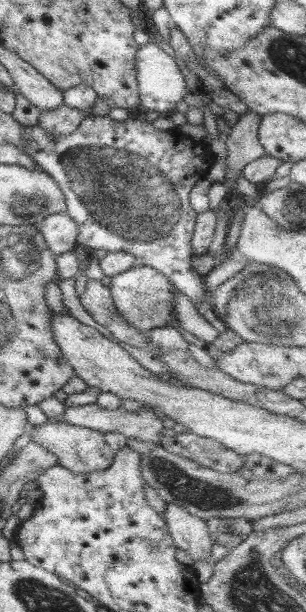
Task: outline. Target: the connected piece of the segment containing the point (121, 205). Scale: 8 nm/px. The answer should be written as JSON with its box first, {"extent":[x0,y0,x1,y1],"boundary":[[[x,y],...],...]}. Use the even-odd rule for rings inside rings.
{"extent":[21,114,213,308],"boundary":[[[90,114],[86,116],[84,120],[80,123],[80,126],[73,133],[65,135],[53,135],[52,133],[47,133],[40,125],[24,126],[27,136],[30,140],[25,142],[21,148],[23,151],[32,157],[32,160],[43,170],[47,172],[53,182],[56,183],[64,193],[65,203],[67,206],[66,213],[70,218],[76,221],[78,227],[78,244],[83,246],[88,251],[93,253],[96,250],[107,250],[107,252],[127,252],[135,256],[138,261],[146,266],[151,266],[156,270],[159,270],[164,276],[169,278],[169,281],[173,284],[174,288],[183,292],[186,298],[190,299],[194,303],[194,308],[196,302],[202,299],[203,296],[210,295],[207,292],[204,277],[192,268],[192,253],[191,248],[191,238],[193,237],[193,232],[195,229],[195,220],[197,217],[197,212],[191,207],[191,202],[189,201],[189,194],[192,187],[198,180],[205,178],[210,166],[213,164],[211,157],[209,156],[206,148],[195,141],[192,137],[179,133],[176,130],[164,132],[158,130],[152,123],[145,120],[139,120],[138,118],[128,118],[124,121],[114,120],[110,117],[95,116]]]}

